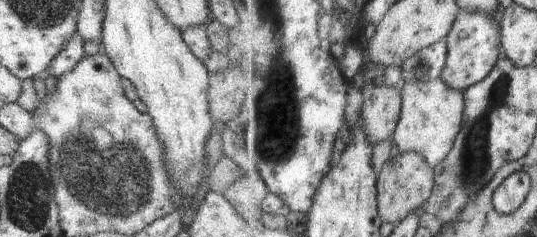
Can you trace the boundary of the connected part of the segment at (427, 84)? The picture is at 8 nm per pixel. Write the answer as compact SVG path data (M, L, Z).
M443 77L429 81L424 78L413 79L401 87L403 113L393 140L400 152L423 154L433 167L439 167L450 156L463 129L467 105L465 91L452 88Z

